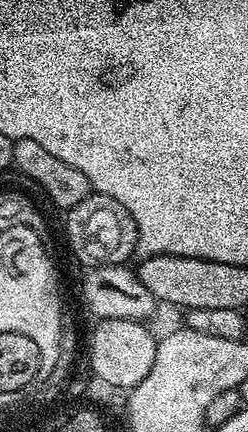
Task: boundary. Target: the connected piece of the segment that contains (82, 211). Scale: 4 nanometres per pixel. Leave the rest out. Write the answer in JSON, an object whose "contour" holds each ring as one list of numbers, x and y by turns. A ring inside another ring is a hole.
{"contour":[[92,192,76,207,66,210,64,217,67,243,74,257,86,268,124,264,138,250,136,220,111,196]]}

